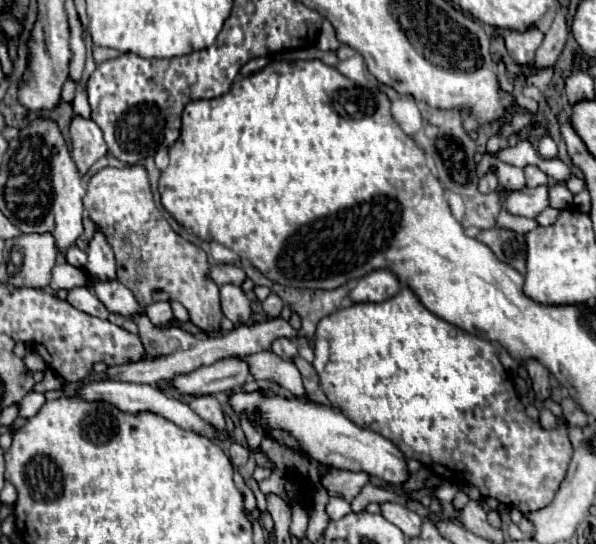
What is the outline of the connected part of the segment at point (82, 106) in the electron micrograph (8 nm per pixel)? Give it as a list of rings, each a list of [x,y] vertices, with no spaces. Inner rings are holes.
[[[80,85],[77,86],[75,98],[72,101],[72,108],[75,114],[81,115],[84,118],[90,118],[91,108],[88,103],[86,89]]]

